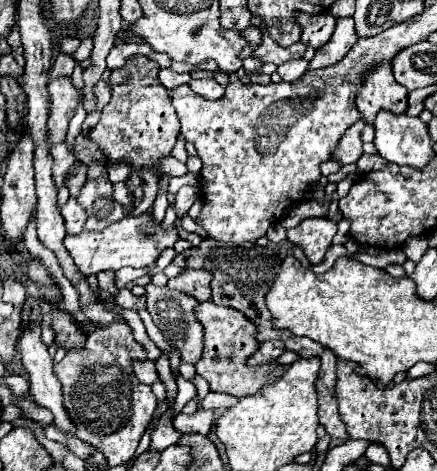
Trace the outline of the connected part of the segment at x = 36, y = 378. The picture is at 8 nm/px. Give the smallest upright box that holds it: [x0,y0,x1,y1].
[18,322,76,434]

